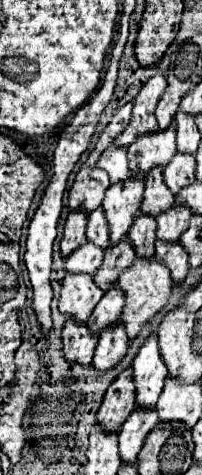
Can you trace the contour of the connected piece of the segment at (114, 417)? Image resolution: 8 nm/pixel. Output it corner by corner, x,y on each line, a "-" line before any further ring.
129,367
107,389
103,405
97,411
97,425
101,425
103,431
119,431
123,421
127,421
127,417
131,415
133,409
135,409
135,387
131,387
131,367

